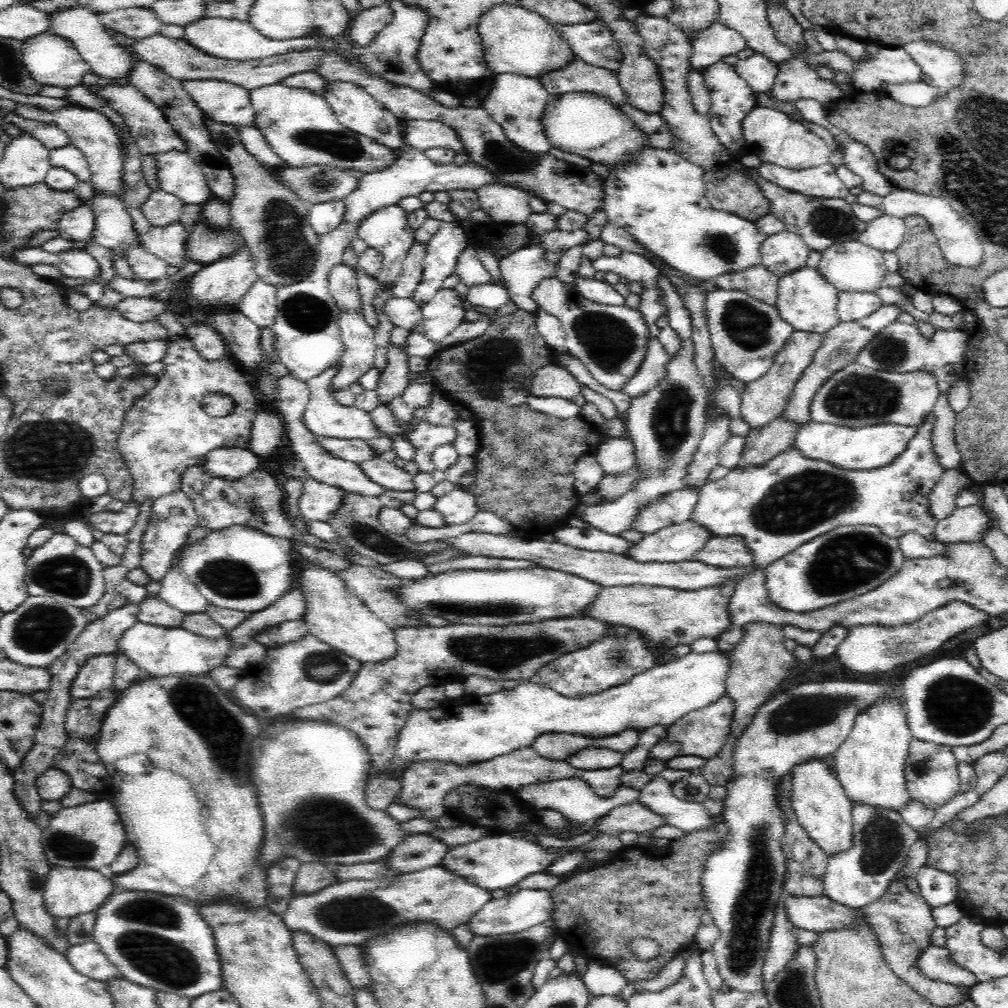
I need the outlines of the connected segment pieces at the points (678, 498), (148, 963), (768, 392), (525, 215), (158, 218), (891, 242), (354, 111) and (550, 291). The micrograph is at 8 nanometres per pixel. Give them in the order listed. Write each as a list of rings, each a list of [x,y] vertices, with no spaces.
[[[674,492],[658,495],[642,503],[631,518],[629,529],[640,534],[652,534],[667,526],[689,520],[698,492]]]
[[[126,890],[99,911],[94,940],[128,980],[188,999],[224,988],[223,958],[214,929],[194,904],[178,896]]]
[[[794,331],[791,340],[788,340],[784,349],[775,356],[770,370],[762,378],[744,384],[741,390],[742,404],[739,419],[749,430],[764,430],[781,416],[800,373],[810,364],[812,355],[820,348],[820,344],[822,344],[822,336],[811,332]]]
[[[490,184],[476,190],[480,209],[492,222],[502,225],[524,224],[528,226],[534,210],[524,191],[500,184]]]
[[[159,189],[149,194],[141,210],[151,228],[168,227],[180,222],[184,207],[185,203],[180,197]]]
[[[882,215],[880,218],[867,223],[867,230],[858,241],[882,253],[896,253],[902,245],[906,221]]]
[[[327,80],[323,84],[322,98],[328,103],[336,118],[346,128],[352,129],[360,135],[368,135],[378,139],[380,143],[399,147],[401,136],[397,124],[399,119],[393,115],[384,105],[366,92],[364,87],[347,80]]]
[[[553,277],[542,280],[529,296],[538,309],[560,320],[568,349],[600,384],[618,390],[639,369],[650,335],[637,310],[589,302]]]

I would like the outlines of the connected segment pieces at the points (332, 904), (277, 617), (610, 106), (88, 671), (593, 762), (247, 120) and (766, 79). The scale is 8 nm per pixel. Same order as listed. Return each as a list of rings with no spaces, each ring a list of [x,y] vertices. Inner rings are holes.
[[[437,865],[408,874],[372,877],[368,880],[336,881],[316,892],[293,893],[288,901],[288,906],[280,915],[283,923],[292,933],[303,932],[330,947],[366,947],[372,938],[390,936],[390,934],[400,931],[400,928],[412,926],[412,924],[429,924],[429,926],[435,926],[444,931],[467,925],[472,916],[488,901],[490,901],[488,890],[463,882],[459,876],[447,874],[447,870],[443,870]]]
[[[296,585],[270,608],[252,613],[249,620],[246,620],[240,628],[228,631],[227,634],[236,641],[236,646],[240,646],[250,642],[254,633],[270,625],[289,620],[303,620],[308,610],[310,610],[308,593],[304,587]]]
[[[570,91],[551,95],[541,121],[552,146],[578,154],[592,163],[602,164],[608,170],[628,168],[630,164],[642,160],[644,150],[656,147],[644,128],[624,112],[621,103],[594,91]]]
[[[114,653],[96,656],[80,670],[73,696],[78,699],[92,699],[113,688],[117,657]]]
[[[584,746],[572,752],[565,762],[574,768],[590,770],[619,766],[624,758],[624,753],[606,746]]]
[[[183,80],[181,87],[220,124],[254,124],[249,93],[240,86],[218,80]]]
[[[755,52],[746,60],[739,60],[734,67],[740,78],[747,82],[755,93],[757,90],[768,91],[775,83],[783,65],[774,61],[772,57],[766,57],[762,52]]]

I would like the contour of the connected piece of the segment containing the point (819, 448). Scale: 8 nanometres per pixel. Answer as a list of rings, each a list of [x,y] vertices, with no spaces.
[[[810,422],[808,426],[798,429],[793,440],[793,450],[808,460],[824,462],[837,470],[852,471],[855,473],[879,470],[896,462],[906,450],[908,444],[914,440],[918,432],[913,426],[899,424],[876,424],[864,428],[846,428],[835,424],[818,424]]]

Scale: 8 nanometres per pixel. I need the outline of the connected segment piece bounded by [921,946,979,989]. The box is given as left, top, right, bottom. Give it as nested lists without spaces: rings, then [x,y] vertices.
[[[932,946],[922,954],[921,968],[938,982],[952,984],[956,988],[974,988],[978,984],[976,974],[961,964],[948,948]]]

